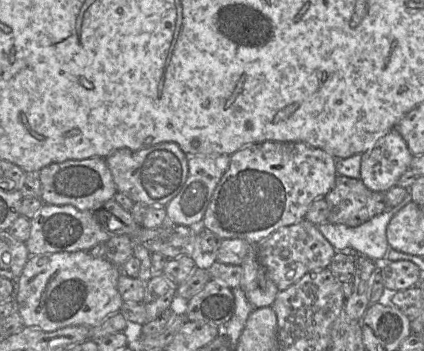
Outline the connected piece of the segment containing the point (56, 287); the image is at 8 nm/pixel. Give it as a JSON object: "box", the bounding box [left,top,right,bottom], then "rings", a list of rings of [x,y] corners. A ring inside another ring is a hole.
{"box":[16,251,124,332],"rings":[[[88,251],[31,255],[16,281],[17,311],[25,327],[40,328],[45,332],[69,326],[98,326],[109,315],[120,311],[124,301],[118,292],[117,284],[122,273],[121,267],[115,266],[106,258],[94,258]]]}

